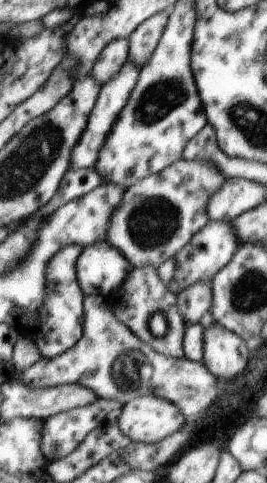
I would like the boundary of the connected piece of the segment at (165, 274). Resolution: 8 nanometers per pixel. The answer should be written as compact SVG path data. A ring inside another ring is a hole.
M211 221L187 242L178 253L175 253L172 261L165 262L156 267L159 278L176 295L183 289L201 281L211 281L212 278L233 258L238 249L239 240L236 237L232 222Z

